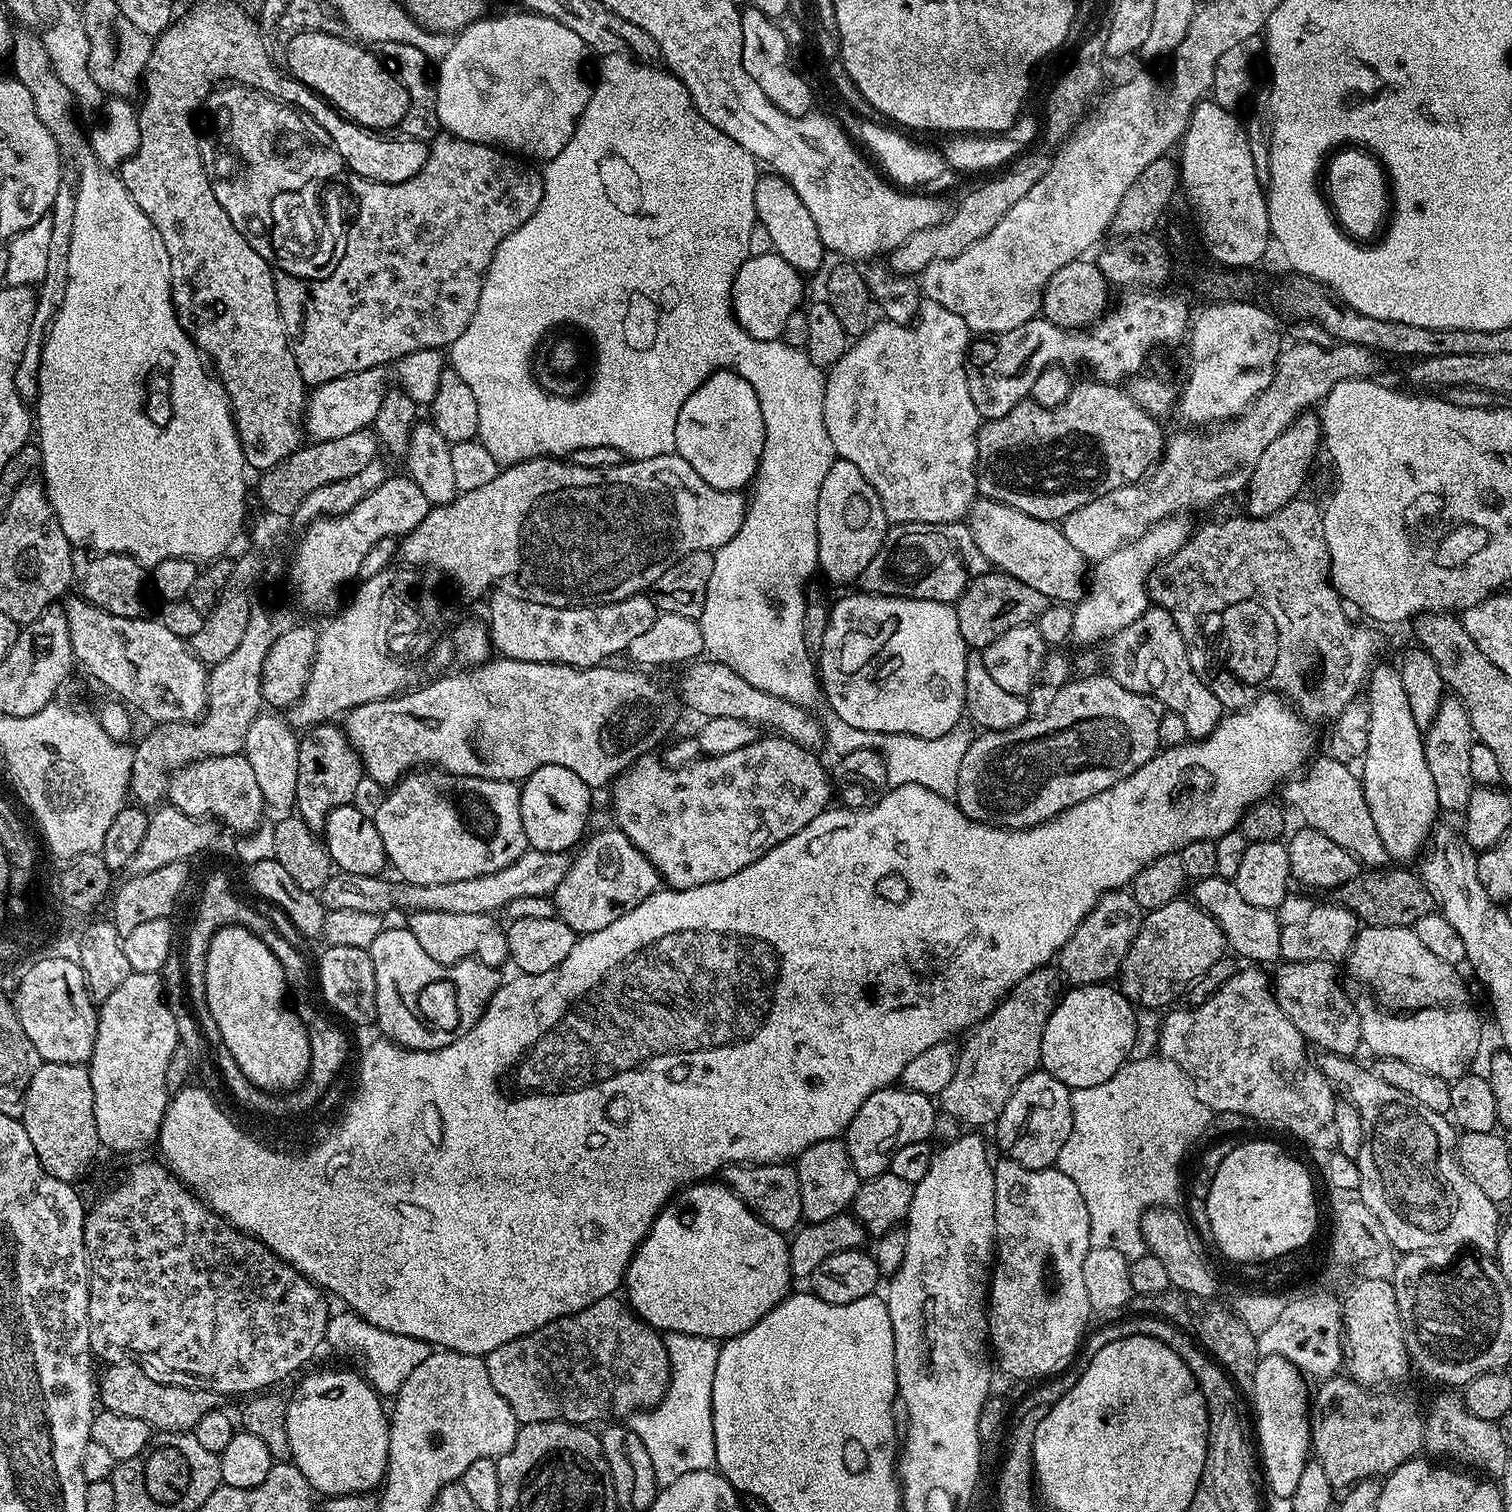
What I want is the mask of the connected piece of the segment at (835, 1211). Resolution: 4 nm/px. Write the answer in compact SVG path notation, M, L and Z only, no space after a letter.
M843 1139L814 1142L801 1156L796 1157L794 1167L802 1194L802 1217L807 1223L826 1222L826 1218L834 1218L851 1209L852 1199L862 1181L850 1162L848 1146Z

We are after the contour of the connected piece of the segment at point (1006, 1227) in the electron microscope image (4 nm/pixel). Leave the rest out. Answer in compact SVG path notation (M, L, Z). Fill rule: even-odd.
M1000 1158L995 1161L992 1173L996 1251L988 1298L990 1348L1000 1370L1012 1374L1018 1382L1040 1382L1067 1369L1089 1331L1088 1319L1094 1316L1082 1275L1082 1262L1086 1262L1086 1254L1093 1248L1090 1216L1086 1214L1086 1202L1082 1202L1078 1186L1055 1166L1030 1170L1018 1162Z

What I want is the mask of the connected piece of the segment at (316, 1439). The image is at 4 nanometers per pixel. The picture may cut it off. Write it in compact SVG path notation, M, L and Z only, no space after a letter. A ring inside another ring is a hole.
M324 1368L321 1372L312 1372L300 1385L296 1388L296 1397L288 1400L288 1413L286 1414L286 1434L290 1434L290 1450L292 1451L291 1463L298 1466L298 1470L302 1470L302 1474L310 1482L310 1486L321 1497L329 1496L349 1496L350 1494L358 1494L359 1492L372 1492L381 1487L382 1481L388 1470L388 1426L389 1417L386 1415L386 1408L383 1408L382 1397L359 1371L347 1372L344 1368Z

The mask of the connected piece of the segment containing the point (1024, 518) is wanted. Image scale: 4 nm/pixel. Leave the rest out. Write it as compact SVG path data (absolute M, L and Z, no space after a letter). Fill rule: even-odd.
M978 498L969 508L966 523L978 550L982 550L993 569L1026 582L1026 586L1046 594L1049 602L1075 606L1084 596L1085 558L1070 546L1066 534L1055 523L1030 518L1022 510L1014 510L1014 506L983 498Z

